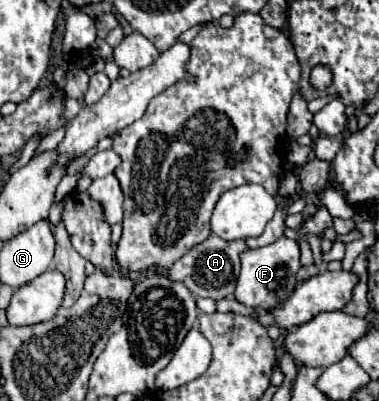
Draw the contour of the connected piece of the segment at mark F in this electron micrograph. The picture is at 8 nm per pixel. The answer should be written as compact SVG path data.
M281 236L267 246L241 252L241 274L237 278L235 298L241 304L257 310L269 310L275 304L283 302L295 290L295 274L301 268L299 254L301 252L297 240L291 240L287 236Z

